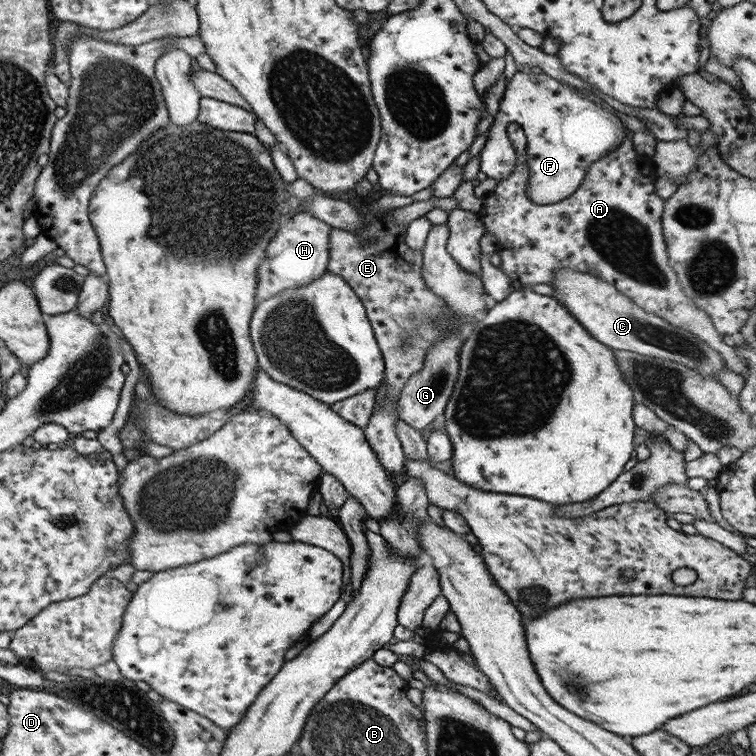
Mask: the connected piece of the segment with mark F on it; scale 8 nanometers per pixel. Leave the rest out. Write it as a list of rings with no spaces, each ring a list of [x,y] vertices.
[[[517,70],[505,83],[497,112],[486,129],[487,140],[478,153],[478,170],[486,178],[503,180],[517,164],[515,147],[511,145],[507,134],[507,125],[511,123],[523,130],[529,170],[526,194],[535,203],[556,203],[573,194],[590,164],[617,148],[623,139],[631,135],[620,119],[565,83],[559,83],[543,73],[525,74]]]

